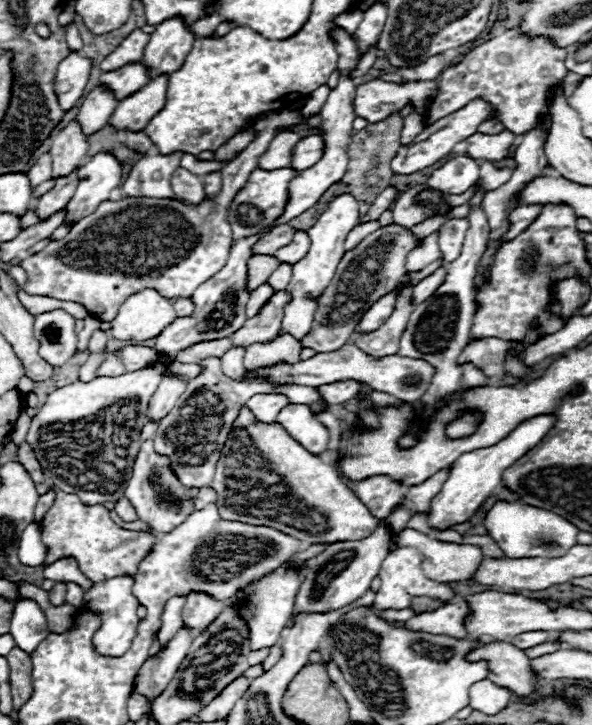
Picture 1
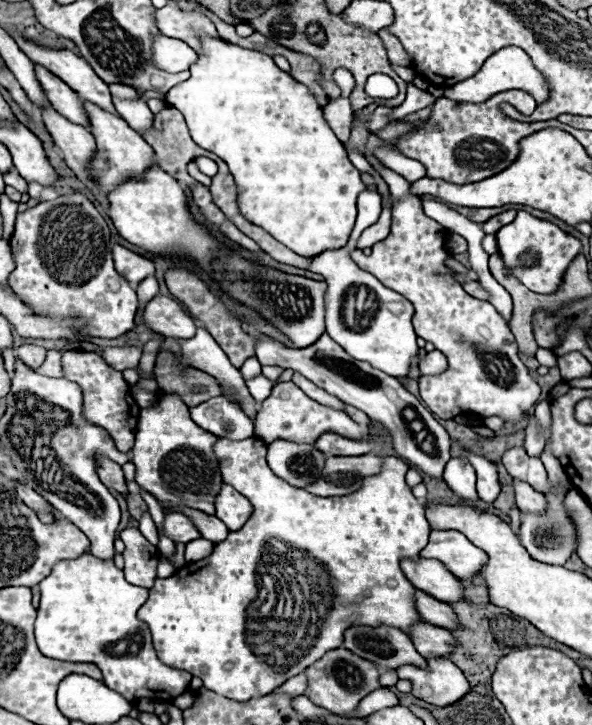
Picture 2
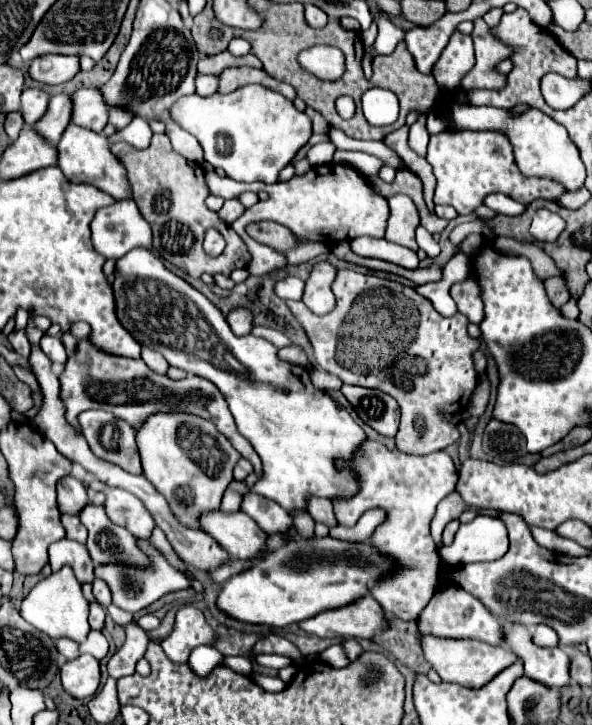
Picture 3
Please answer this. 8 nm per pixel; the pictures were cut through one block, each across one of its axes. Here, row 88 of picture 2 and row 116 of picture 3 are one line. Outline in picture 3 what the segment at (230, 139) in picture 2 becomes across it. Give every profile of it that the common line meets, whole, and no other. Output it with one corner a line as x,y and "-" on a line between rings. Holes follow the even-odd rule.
248,84
230,94
212,94
208,98
194,94
182,96
170,110
172,120
186,132
190,132
204,150
204,160
208,160
214,168
222,168
230,178
240,182
278,182
278,174
284,166
292,162
296,152
310,140
312,136
312,120
300,112
288,98
280,92
266,88
262,84

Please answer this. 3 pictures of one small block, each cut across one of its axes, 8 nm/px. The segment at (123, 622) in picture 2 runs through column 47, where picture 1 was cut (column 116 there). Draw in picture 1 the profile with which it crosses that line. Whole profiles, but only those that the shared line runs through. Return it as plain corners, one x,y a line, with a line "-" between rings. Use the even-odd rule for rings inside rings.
118,576
114,580
94,584
94,588
84,594
82,608
90,608
90,610
96,610
96,612
102,614
102,626
94,634
94,648
100,654
122,656
130,648
130,642
136,634
136,626
140,622
140,618
136,616
138,600
132,596
132,584
134,584
134,578

